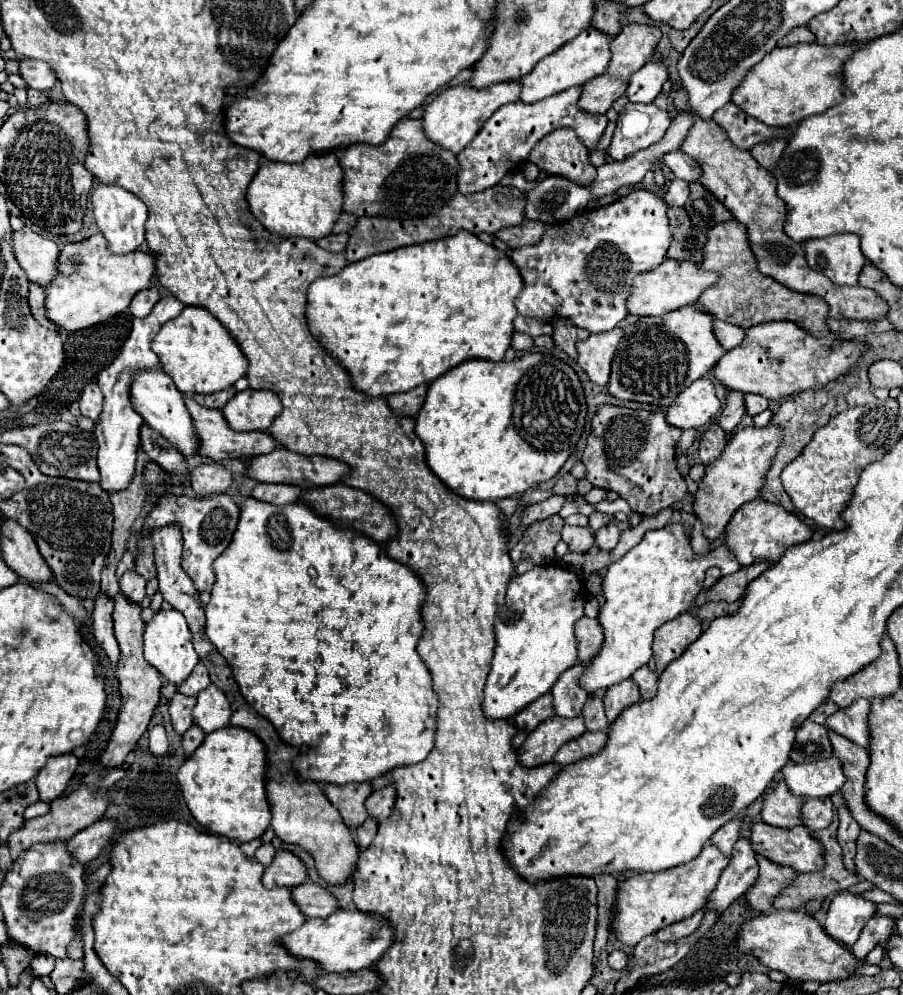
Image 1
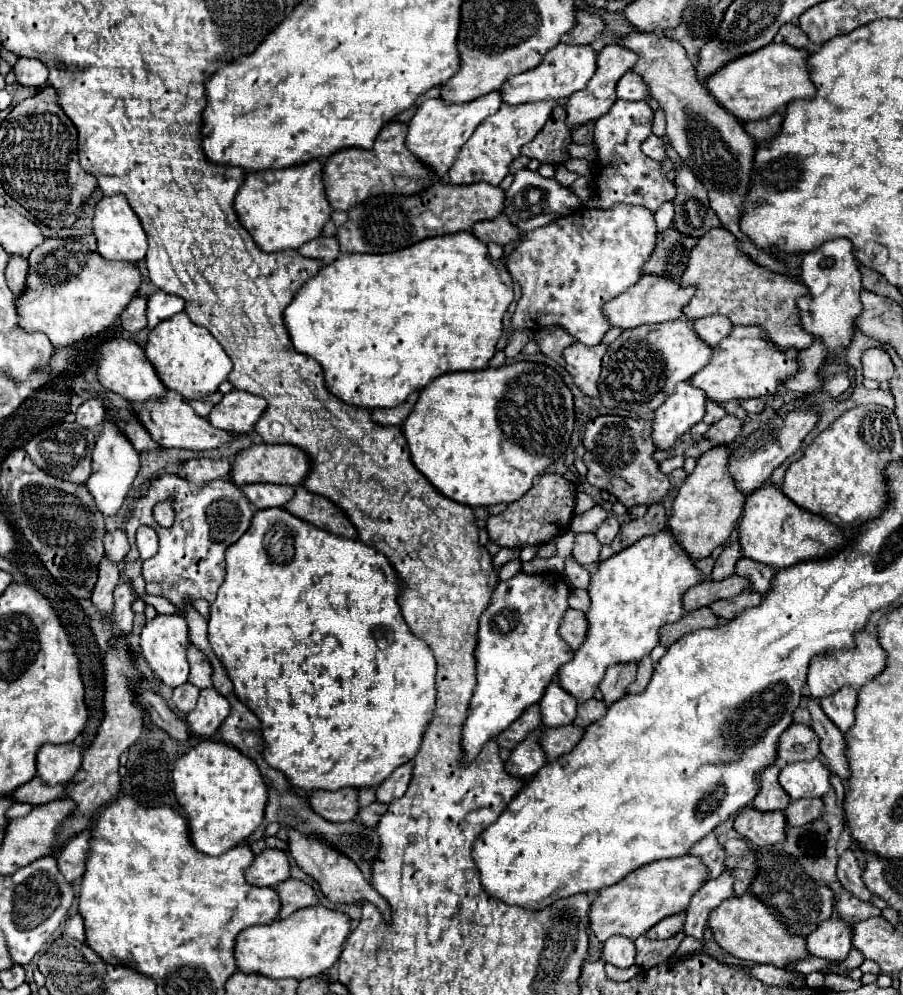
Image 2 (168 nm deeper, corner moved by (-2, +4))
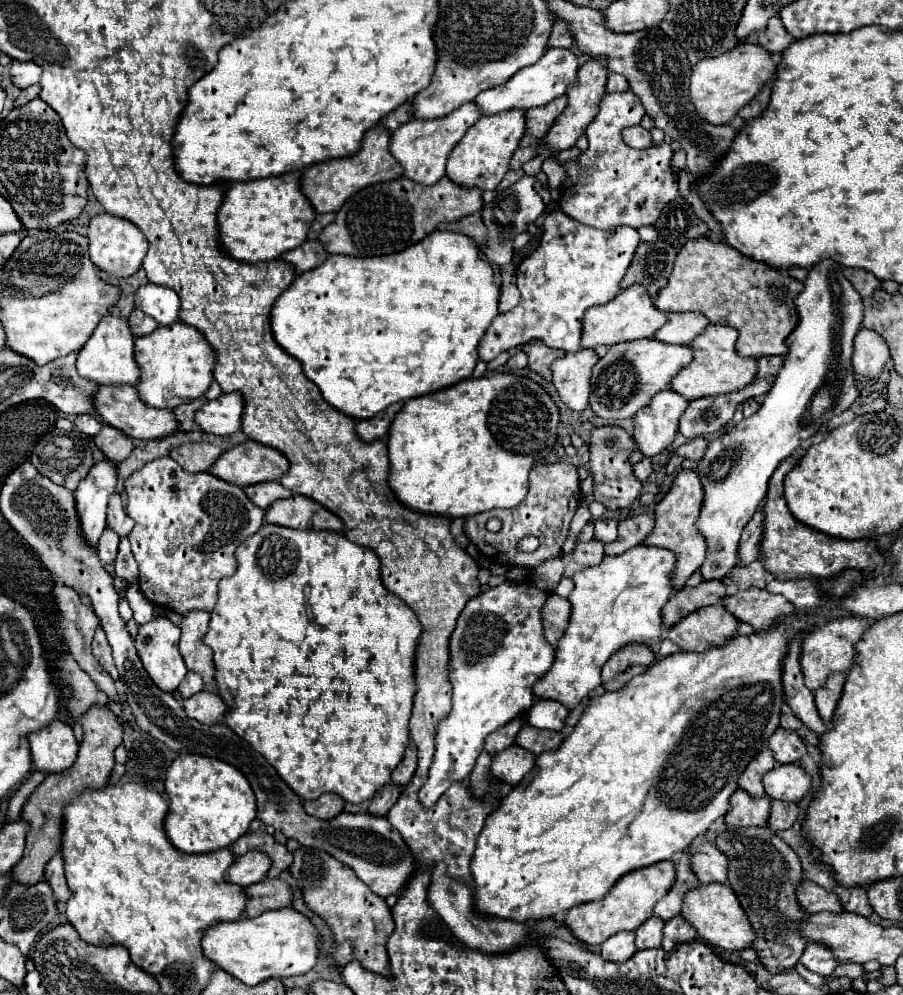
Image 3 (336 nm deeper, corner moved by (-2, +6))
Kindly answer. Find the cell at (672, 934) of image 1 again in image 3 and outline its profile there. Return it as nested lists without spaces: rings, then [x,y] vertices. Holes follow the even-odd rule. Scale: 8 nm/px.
[[[651,916],[649,920],[645,920],[639,928],[637,928],[637,940],[635,940],[635,946],[639,950],[647,950],[647,948],[659,948],[661,946],[661,940],[663,940],[663,926],[665,922]]]

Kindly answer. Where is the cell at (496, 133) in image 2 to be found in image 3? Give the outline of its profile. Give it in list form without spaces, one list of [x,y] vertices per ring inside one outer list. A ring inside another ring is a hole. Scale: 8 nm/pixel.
[[[509,110],[503,114],[479,118],[463,136],[463,140],[451,150],[447,160],[447,178],[465,188],[495,190],[509,170],[513,152],[519,148],[519,140],[525,134],[525,110]]]

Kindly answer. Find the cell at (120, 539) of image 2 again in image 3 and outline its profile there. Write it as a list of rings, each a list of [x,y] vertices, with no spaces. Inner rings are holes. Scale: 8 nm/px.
[[[113,494],[113,498],[109,500],[109,510],[107,510],[107,528],[115,530],[119,534],[119,538],[125,538],[125,536],[129,536],[133,526],[135,526],[135,522],[125,514],[119,494]]]

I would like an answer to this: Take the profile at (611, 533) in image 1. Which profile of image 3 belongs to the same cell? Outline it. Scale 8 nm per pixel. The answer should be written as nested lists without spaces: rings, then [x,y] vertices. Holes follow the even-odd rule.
[[[599,518],[595,522],[595,538],[603,544],[613,542],[617,538],[617,520],[613,518]]]

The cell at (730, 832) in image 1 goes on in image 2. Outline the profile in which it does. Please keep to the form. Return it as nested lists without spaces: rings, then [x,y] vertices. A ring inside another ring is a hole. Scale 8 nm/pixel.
[[[711,832],[709,836],[705,836],[703,840],[699,840],[697,844],[691,846],[689,854],[697,856],[705,866],[707,866],[707,872],[709,872],[709,880],[717,878],[721,872],[723,872],[723,860],[725,860],[725,852],[717,840],[717,836]]]

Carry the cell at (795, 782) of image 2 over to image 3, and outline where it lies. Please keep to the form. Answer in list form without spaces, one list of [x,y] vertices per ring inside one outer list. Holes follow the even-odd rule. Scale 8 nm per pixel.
[[[783,764],[767,772],[763,784],[769,798],[799,802],[811,790],[811,776],[799,764]]]

